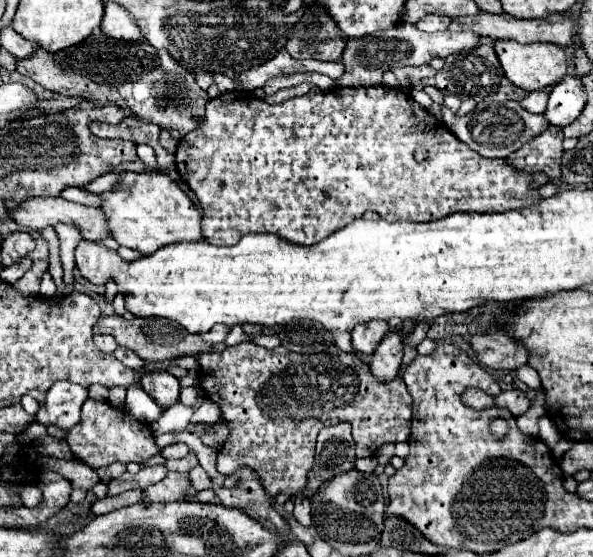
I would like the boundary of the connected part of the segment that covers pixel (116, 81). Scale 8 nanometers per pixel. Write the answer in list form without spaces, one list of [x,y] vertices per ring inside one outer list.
[[[96,29],[86,41],[58,51],[48,53],[42,47],[26,59],[16,61],[16,71],[34,79],[48,91],[56,91],[68,97],[86,97],[96,105],[116,103],[128,117],[154,123],[166,129],[174,139],[182,139],[186,133],[200,127],[204,121],[204,107],[208,93],[202,91],[190,71],[170,59],[168,51],[156,51],[150,43],[126,43],[106,37]]]

